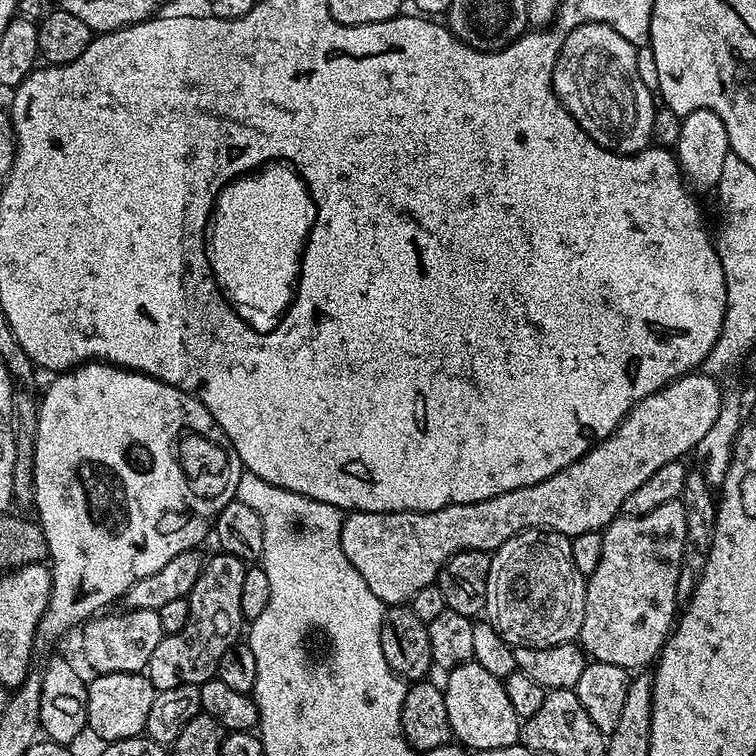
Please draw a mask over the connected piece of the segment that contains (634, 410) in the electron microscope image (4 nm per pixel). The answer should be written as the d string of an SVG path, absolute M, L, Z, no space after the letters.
M700 370L679 376L660 391L642 398L642 402L638 402L624 415L623 422L605 440L600 440L586 454L582 454L582 458L534 486L522 486L482 502L447 504L442 510L429 512L349 511L344 517L340 535L342 550L354 570L362 574L362 582L366 582L366 586L378 594L385 606L404 606L411 602L418 590L437 583L441 566L459 552L478 550L491 554L510 538L520 532L528 532L531 528L560 532L569 538L587 532L600 532L621 515L626 498L630 498L630 494L634 494L634 490L638 490L638 486L642 486L650 474L655 474L662 470L662 466L675 460L683 461L687 452L688 455L695 453L698 442L702 442L710 426L714 426L720 409L724 407L726 396L720 393L720 384L717 377Z

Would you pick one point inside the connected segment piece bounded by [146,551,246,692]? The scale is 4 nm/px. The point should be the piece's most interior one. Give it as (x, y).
(190, 657)

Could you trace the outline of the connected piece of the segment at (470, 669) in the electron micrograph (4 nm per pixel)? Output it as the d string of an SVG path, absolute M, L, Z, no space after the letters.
M467 660L447 673L448 681L443 681L446 714L450 717L450 730L453 737L465 749L473 753L482 750L498 750L520 743L522 717L514 714L514 705L506 695L503 679L490 670L478 666L476 660Z

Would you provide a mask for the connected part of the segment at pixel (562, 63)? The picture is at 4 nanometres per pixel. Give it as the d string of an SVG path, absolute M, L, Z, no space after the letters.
M609 24L578 26L561 46L552 75L552 85L557 98L566 106L566 110L578 122L578 126L582 126L582 130L586 130L586 134L590 134L590 138L594 138L598 146L621 154L641 152L653 143L654 118L658 111L653 89L650 84L648 89L647 82L640 77L636 48L628 40L631 39L625 33L614 31Z

